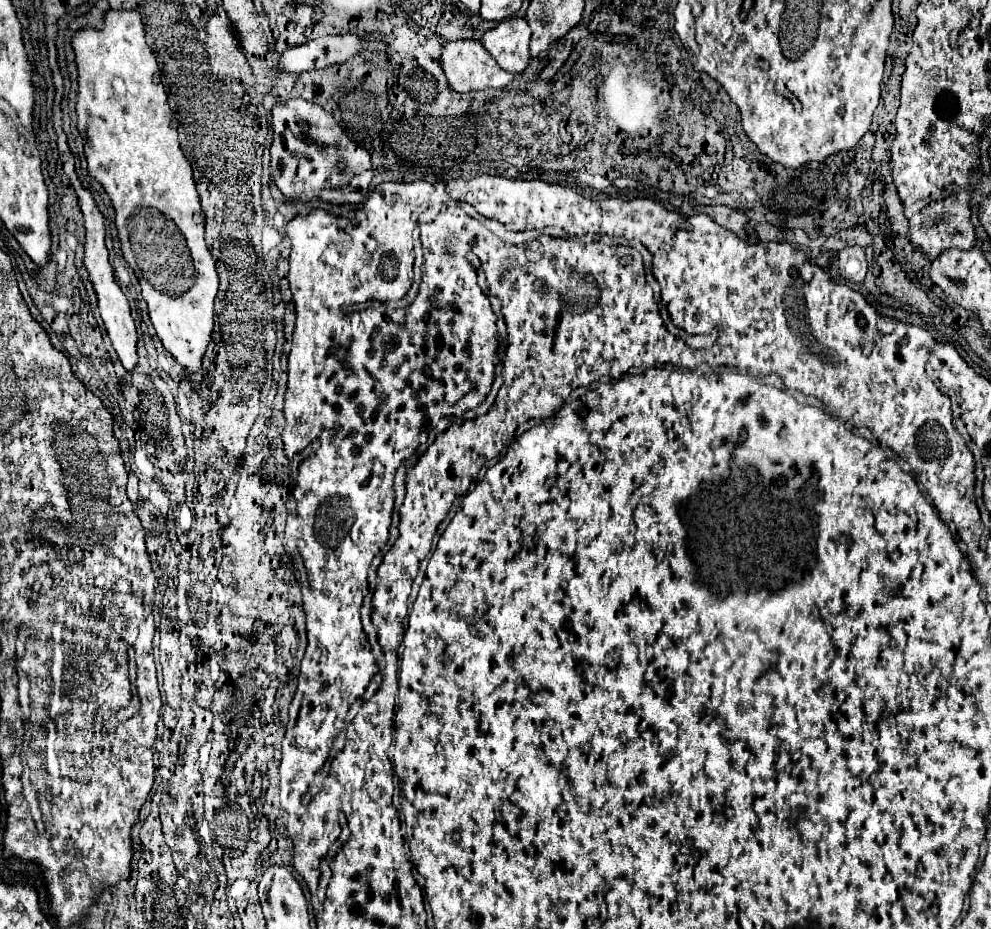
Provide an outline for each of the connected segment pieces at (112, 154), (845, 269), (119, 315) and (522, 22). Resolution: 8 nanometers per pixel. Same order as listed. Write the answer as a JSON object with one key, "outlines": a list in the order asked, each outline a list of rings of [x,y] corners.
{"outlines":[[[[109,11],[101,29],[87,27],[73,37],[73,49],[79,69],[77,127],[87,137],[89,175],[105,187],[113,201],[123,257],[139,279],[157,337],[181,367],[197,373],[213,333],[213,301],[219,291],[219,277],[205,243],[205,213],[195,189],[193,167],[179,147],[179,121],[169,107],[157,59],[145,41],[141,15],[137,11]]],[[[853,245],[853,247],[841,249],[837,255],[837,269],[843,279],[851,283],[861,283],[867,273],[867,259],[865,259],[863,247]]],[[[61,125],[55,127],[57,131],[57,145],[59,145],[59,153],[61,153],[61,161],[63,161],[63,169],[65,173],[69,175],[73,187],[75,187],[75,193],[79,197],[79,205],[81,205],[81,211],[85,215],[85,229],[87,229],[87,243],[85,243],[85,267],[91,275],[91,281],[93,281],[93,287],[95,287],[95,293],[97,293],[97,299],[99,299],[99,313],[105,321],[105,327],[107,327],[107,335],[117,351],[117,357],[121,361],[121,365],[131,373],[137,365],[137,331],[135,331],[135,323],[133,323],[133,317],[131,317],[131,309],[129,309],[129,301],[127,297],[123,295],[121,287],[117,285],[115,277],[113,277],[113,269],[111,269],[111,263],[109,263],[109,251],[105,247],[105,217],[103,213],[97,209],[97,203],[93,199],[93,195],[89,193],[89,189],[83,187],[83,183],[77,179],[75,175],[75,159],[73,159],[73,153],[67,145],[67,135],[63,131]]],[[[509,17],[497,27],[489,29],[481,43],[489,55],[509,73],[523,73],[529,65],[531,55],[529,43],[532,32],[525,18]]]]}

